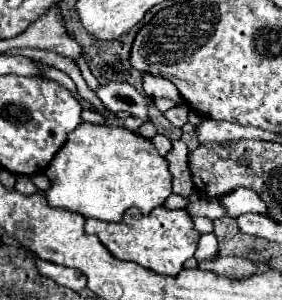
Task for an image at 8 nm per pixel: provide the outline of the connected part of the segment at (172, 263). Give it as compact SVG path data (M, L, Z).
M163 206L151 210L149 214L141 214L137 208L129 208L123 220L117 224L89 218L85 222L85 232L95 234L115 258L137 262L139 266L163 276L177 276L183 270L185 260L193 258L199 242L199 232L195 230L191 216L185 210L167 210Z

